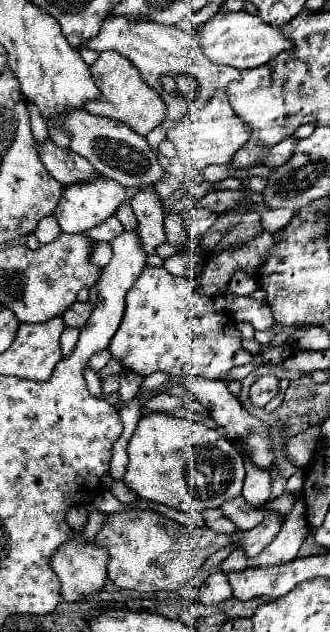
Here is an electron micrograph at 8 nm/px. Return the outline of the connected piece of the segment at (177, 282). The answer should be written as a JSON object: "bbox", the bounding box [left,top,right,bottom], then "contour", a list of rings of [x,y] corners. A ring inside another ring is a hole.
{"bbox":[110,267,242,379],"contour":[[[144,267],[138,281],[126,295],[126,313],[124,321],[110,341],[110,353],[120,359],[120,363],[138,375],[150,375],[154,371],[164,371],[168,375],[180,377],[206,377],[206,379],[224,379],[234,367],[234,355],[242,347],[242,335],[238,325],[228,313],[216,311],[214,297],[208,297],[198,291],[196,279],[174,277],[164,267]]]}

